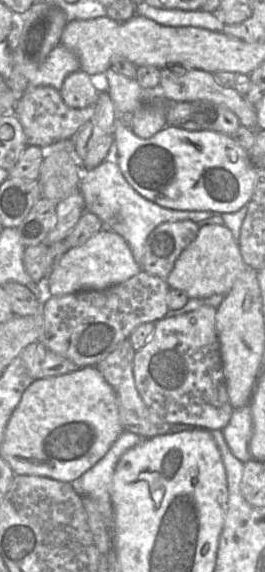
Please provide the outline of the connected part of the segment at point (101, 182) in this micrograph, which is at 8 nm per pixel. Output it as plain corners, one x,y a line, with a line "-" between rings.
103,161
90,170
83,170
79,189
86,211
103,221
103,230
110,229
122,236
130,247
135,261
142,266
145,243
151,231
164,222
191,220
196,223
223,213
212,211
185,211
161,207
138,194
124,178
116,162

